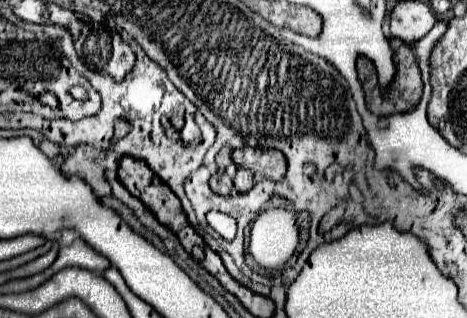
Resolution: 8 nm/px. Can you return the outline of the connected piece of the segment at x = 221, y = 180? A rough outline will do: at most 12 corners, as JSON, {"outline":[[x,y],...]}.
{"outline":[[213,174],[211,190],[228,196],[233,190],[232,179],[225,174]]}

